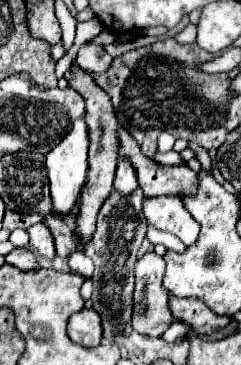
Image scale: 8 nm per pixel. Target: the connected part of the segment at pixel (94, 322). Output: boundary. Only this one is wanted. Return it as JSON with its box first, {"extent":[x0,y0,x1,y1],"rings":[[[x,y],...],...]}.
{"extent":[68,309,102,347],"rings":[[[82,309],[68,321],[68,337],[82,347],[98,347],[102,339],[102,319],[94,309]]]}

